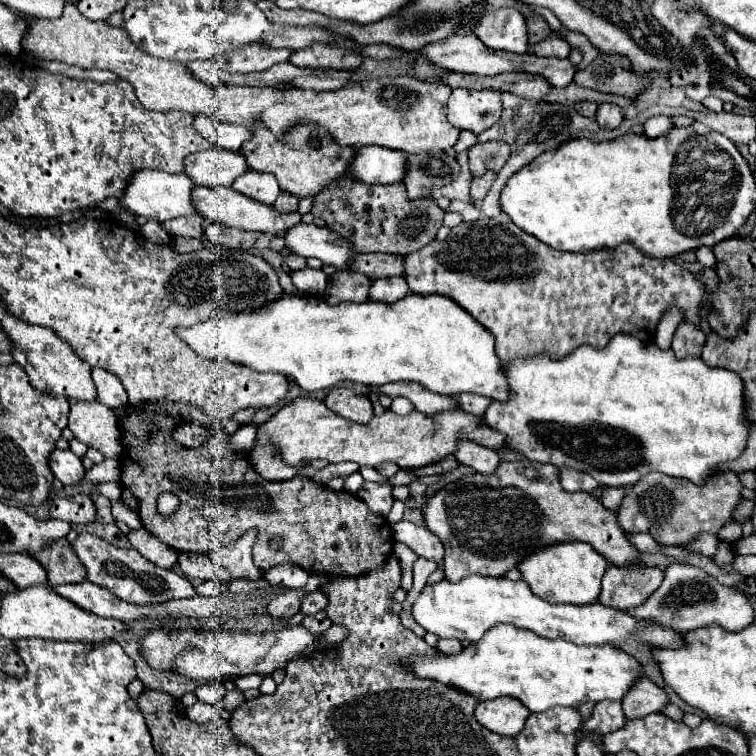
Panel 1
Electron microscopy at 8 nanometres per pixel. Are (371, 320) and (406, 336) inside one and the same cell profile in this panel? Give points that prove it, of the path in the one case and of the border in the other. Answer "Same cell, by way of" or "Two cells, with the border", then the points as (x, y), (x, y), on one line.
Same cell, by way of (389, 334)

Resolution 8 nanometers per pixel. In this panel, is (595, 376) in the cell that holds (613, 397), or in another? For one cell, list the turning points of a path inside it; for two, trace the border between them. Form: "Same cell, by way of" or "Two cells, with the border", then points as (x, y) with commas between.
Same cell, by way of (601, 389)

